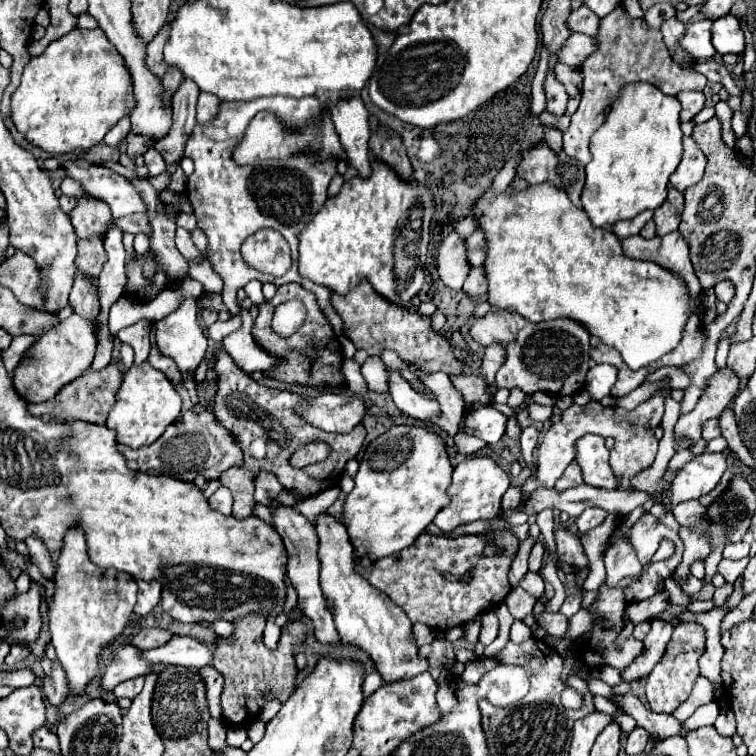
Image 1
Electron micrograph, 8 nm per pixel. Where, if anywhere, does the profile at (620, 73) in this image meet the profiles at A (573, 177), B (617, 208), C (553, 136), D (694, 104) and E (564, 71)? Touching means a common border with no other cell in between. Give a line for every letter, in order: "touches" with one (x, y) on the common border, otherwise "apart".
A: touches (574, 158)
B: touches (642, 81)
C: touches (561, 142)
D: touches (688, 90)
E: touches (582, 81)

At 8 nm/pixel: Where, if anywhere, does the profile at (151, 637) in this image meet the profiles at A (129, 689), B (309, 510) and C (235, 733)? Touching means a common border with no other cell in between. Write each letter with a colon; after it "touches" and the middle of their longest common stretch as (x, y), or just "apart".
A: apart
B: apart
C: apart

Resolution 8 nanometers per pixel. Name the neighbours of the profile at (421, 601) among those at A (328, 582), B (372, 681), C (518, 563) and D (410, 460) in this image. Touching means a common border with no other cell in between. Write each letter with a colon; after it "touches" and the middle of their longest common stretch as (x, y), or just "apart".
A: touches (391, 600)
B: apart
C: touches (510, 566)
D: touches (401, 549)

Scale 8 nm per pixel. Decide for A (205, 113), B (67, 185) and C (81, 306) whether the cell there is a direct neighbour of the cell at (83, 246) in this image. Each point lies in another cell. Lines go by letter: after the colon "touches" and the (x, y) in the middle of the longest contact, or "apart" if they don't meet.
A: apart
B: apart
C: touches (84, 273)

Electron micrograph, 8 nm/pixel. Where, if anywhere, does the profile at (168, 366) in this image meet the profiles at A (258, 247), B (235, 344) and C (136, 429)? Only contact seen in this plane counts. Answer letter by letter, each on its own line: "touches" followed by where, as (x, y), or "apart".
A: apart
B: apart
C: touches (162, 373)

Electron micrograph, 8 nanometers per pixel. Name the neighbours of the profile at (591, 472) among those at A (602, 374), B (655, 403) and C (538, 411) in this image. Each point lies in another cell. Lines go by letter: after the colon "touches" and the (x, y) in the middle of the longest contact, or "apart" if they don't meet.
A: apart
B: touches (581, 437)
C: apart

